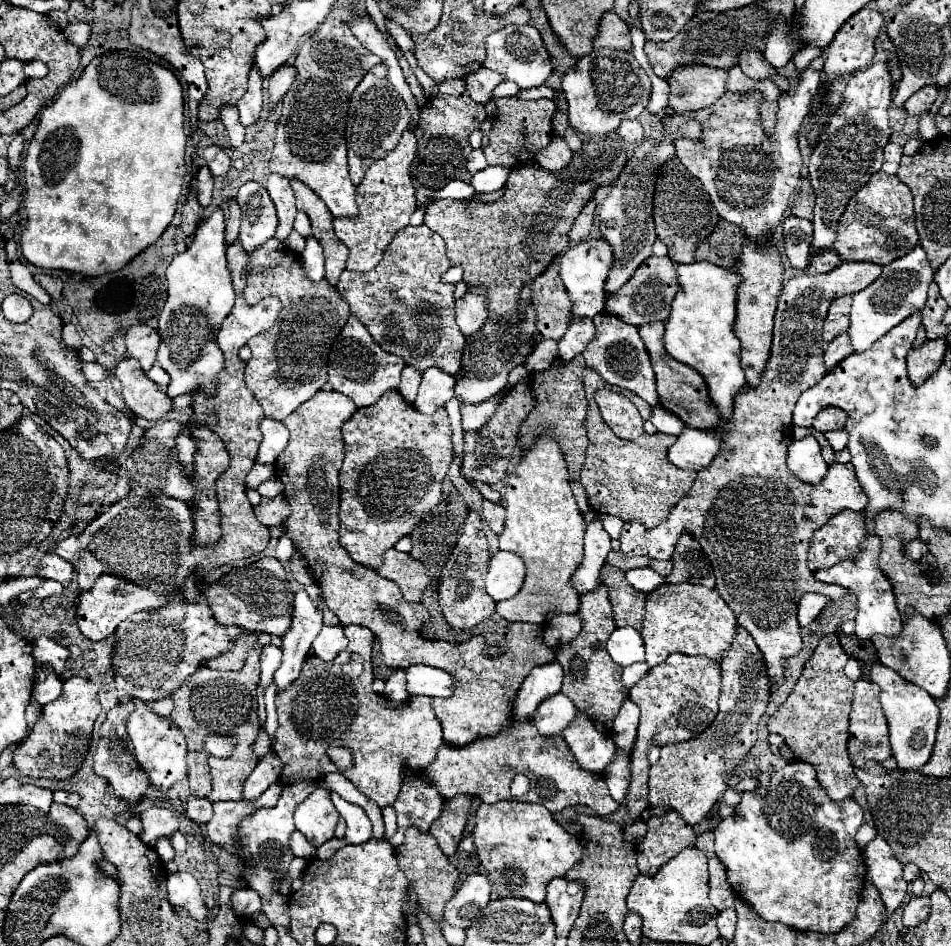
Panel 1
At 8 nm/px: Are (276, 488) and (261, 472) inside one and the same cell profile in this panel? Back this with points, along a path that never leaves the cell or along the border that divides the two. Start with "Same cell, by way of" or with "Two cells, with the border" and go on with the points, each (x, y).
Two cells, with the border (258, 489), (258, 486), (260, 486), (260, 484), (263, 484), (264, 482), (266, 482), (266, 480), (269, 480), (270, 478), (276, 476)

